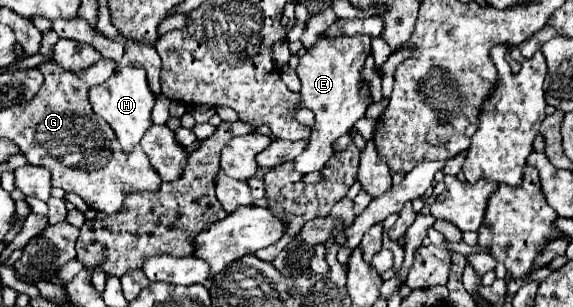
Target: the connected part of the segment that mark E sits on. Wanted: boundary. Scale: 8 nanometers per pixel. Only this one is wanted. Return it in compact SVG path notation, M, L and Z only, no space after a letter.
M326 36L316 42L304 56L300 56L300 64L296 68L298 78L302 80L302 106L314 112L314 126L308 138L306 150L294 160L298 172L308 174L322 170L328 158L334 154L332 142L346 134L356 120L360 120L366 108L372 104L370 96L362 96L362 68L364 60L370 54L370 36Z

